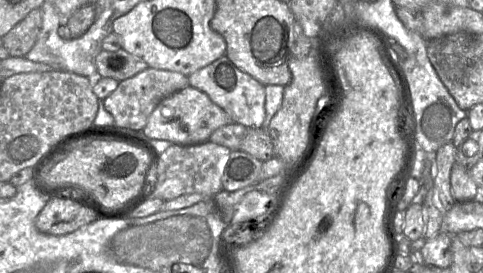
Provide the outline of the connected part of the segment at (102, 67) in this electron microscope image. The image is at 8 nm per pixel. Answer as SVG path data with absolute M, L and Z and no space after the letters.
M120 48L110 52L101 50L95 57L98 77L123 81L148 68L148 64L138 56Z

